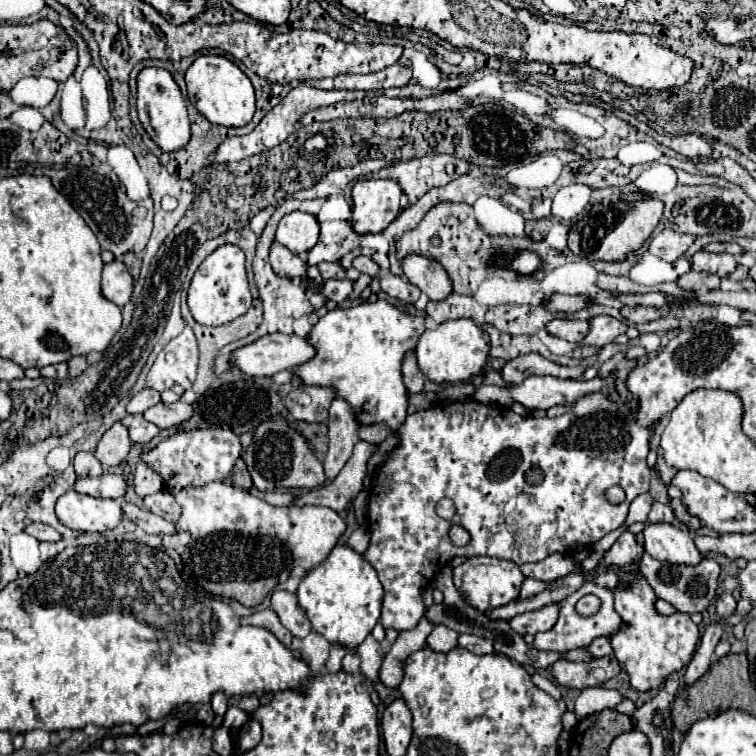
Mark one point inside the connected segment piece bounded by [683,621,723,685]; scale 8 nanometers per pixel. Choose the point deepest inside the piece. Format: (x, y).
(703, 655)

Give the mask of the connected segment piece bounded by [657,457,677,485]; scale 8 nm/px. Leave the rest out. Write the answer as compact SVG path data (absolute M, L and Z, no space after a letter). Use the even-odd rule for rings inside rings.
M657 457L657 471L661 473L661 479L663 479L663 483L665 483L665 485L669 485L669 483L671 483L671 479L673 479L673 475L677 473L673 467L669 467L669 465L665 463L665 459L663 459L663 457Z

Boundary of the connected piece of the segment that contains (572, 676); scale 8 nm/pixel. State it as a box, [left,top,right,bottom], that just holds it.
[551,657,621,691]

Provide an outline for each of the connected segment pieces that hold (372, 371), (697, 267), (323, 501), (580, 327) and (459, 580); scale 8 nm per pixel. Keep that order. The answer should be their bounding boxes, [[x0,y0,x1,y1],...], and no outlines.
[[293,299,423,431],[691,251,737,279],[295,441,377,511],[547,319,589,343],[453,557,523,611]]

